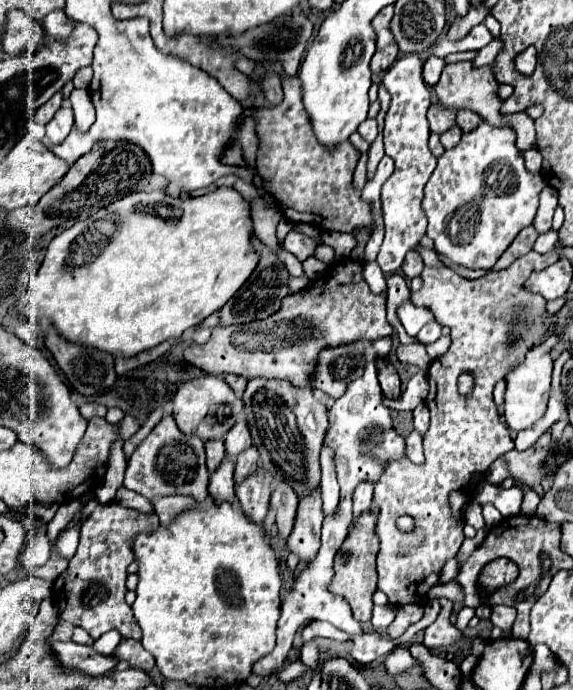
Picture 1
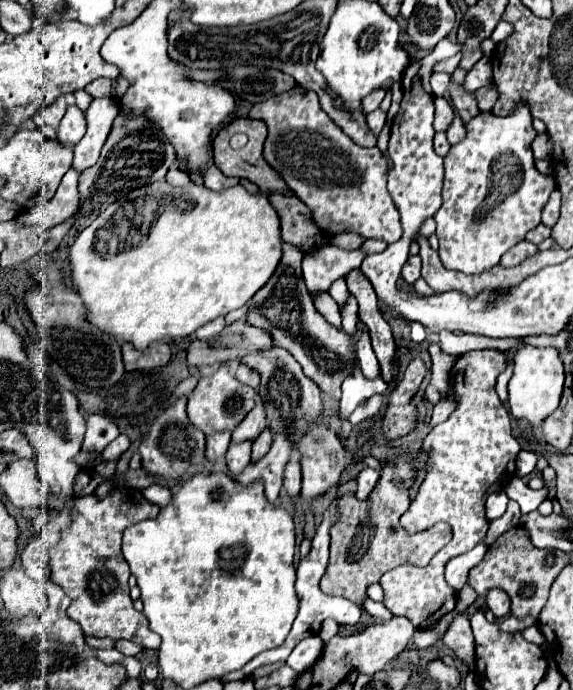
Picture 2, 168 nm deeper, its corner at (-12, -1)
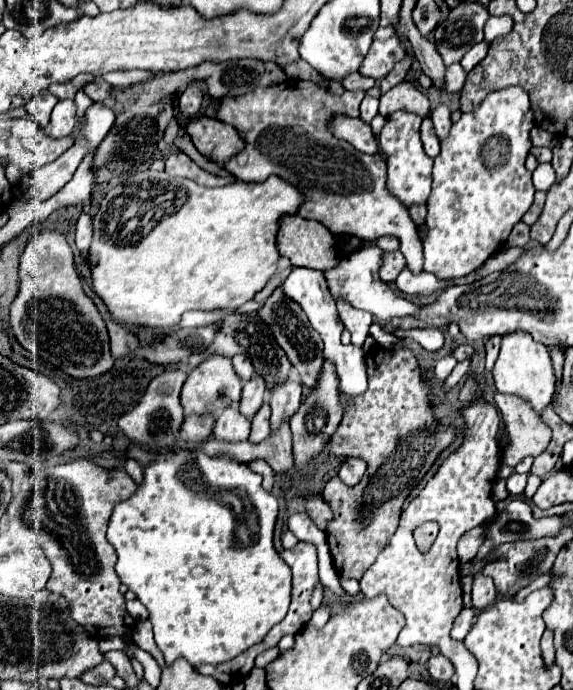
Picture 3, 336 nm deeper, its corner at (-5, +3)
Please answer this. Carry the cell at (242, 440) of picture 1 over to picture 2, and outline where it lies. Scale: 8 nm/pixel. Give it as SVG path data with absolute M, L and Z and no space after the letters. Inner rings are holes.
M258 399L256 405L252 407L252 411L244 417L244 421L232 433L232 439L236 443L256 439L256 435L260 435L260 431L264 431L264 429L266 429L266 411L264 411L264 405Z

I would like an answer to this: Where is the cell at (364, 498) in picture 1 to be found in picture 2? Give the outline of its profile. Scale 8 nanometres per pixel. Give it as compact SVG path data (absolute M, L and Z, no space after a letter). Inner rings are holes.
M362 469L356 477L356 483L358 483L358 489L356 489L356 497L358 499L366 499L370 495L370 491L374 489L376 481L378 481L380 473L376 469Z

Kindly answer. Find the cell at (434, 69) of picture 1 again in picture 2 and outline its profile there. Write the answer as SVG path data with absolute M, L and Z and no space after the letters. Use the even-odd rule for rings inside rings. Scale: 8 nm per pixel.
M434 73L430 79L430 85L432 85L432 93L440 97L446 93L446 89L450 85L450 75L448 73Z

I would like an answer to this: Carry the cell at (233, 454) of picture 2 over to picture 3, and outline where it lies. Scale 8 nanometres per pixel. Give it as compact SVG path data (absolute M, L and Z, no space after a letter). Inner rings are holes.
M233 407L233 409L225 409L217 415L217 423L213 427L213 437L219 441L227 441L227 443L247 441L249 429L251 429L251 423Z

